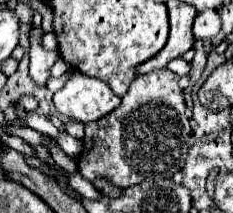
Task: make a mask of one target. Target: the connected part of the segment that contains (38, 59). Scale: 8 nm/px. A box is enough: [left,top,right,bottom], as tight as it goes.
[30,25,60,85]

